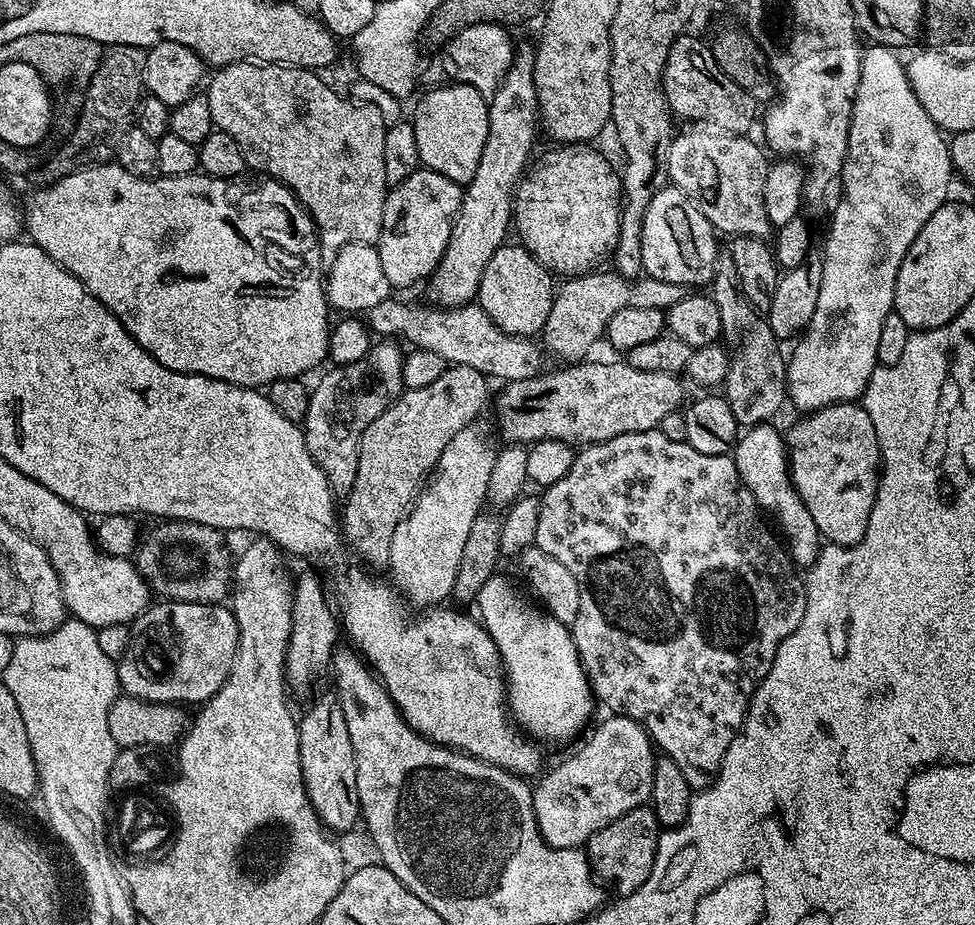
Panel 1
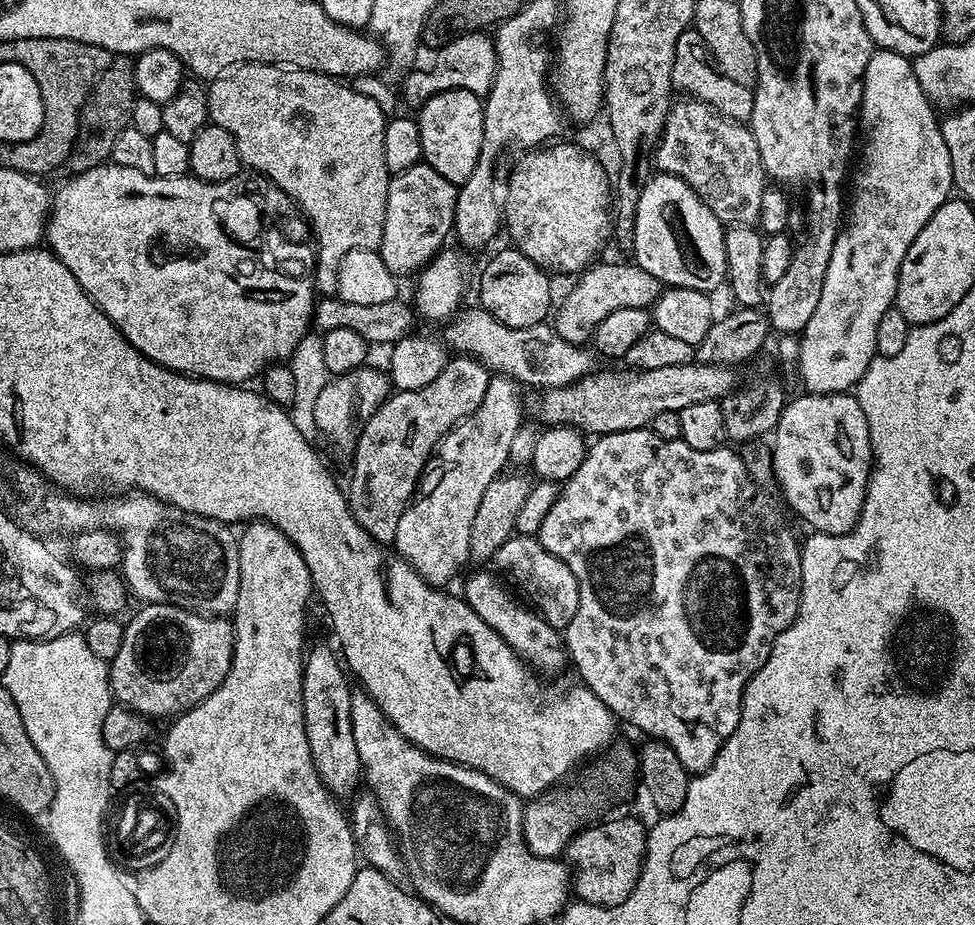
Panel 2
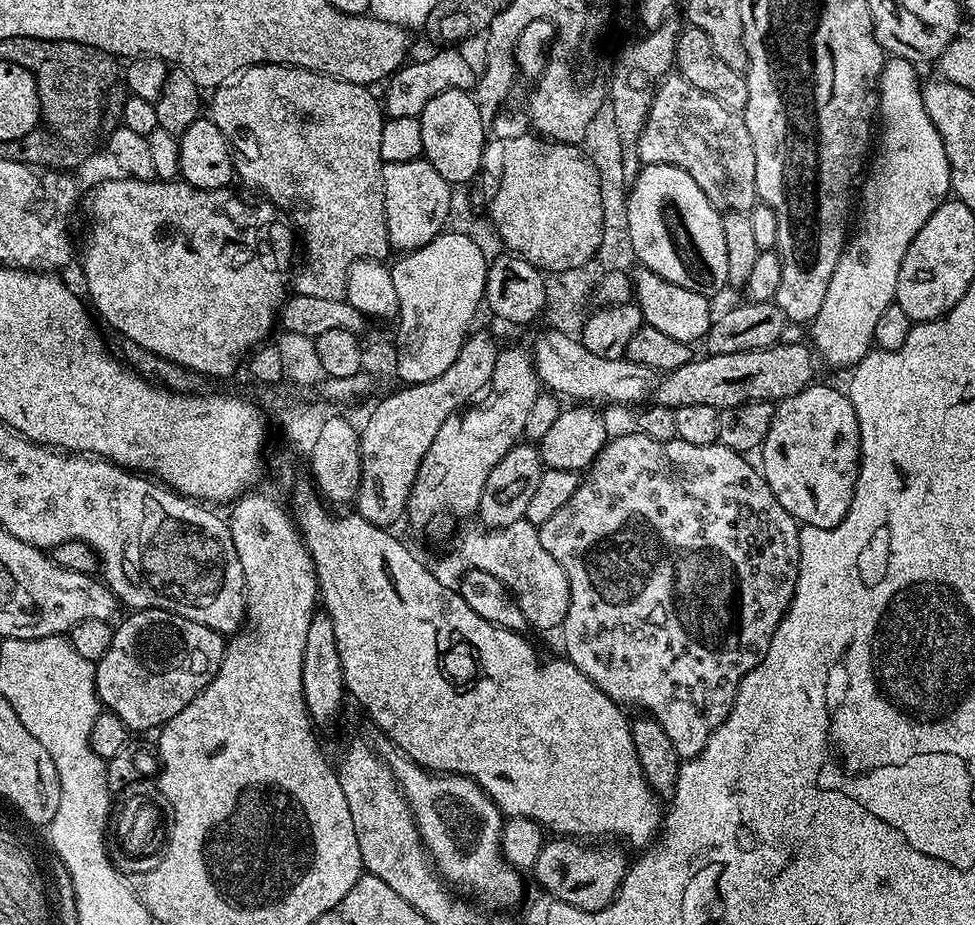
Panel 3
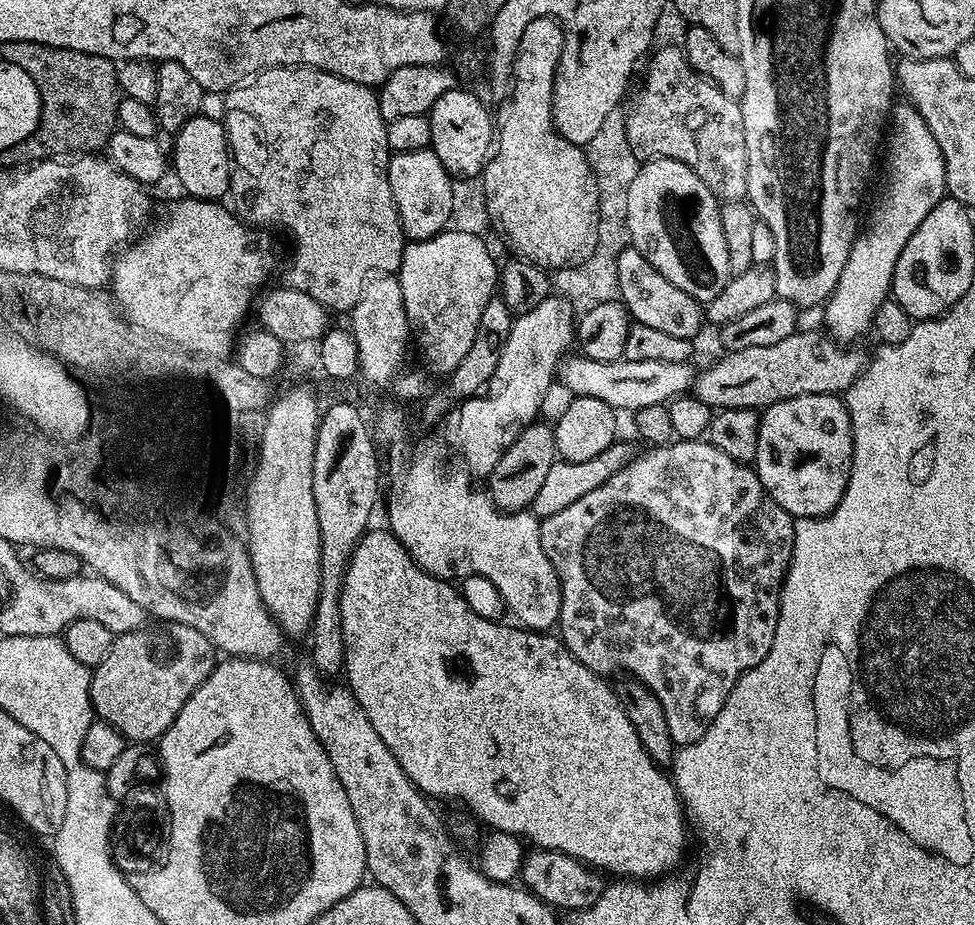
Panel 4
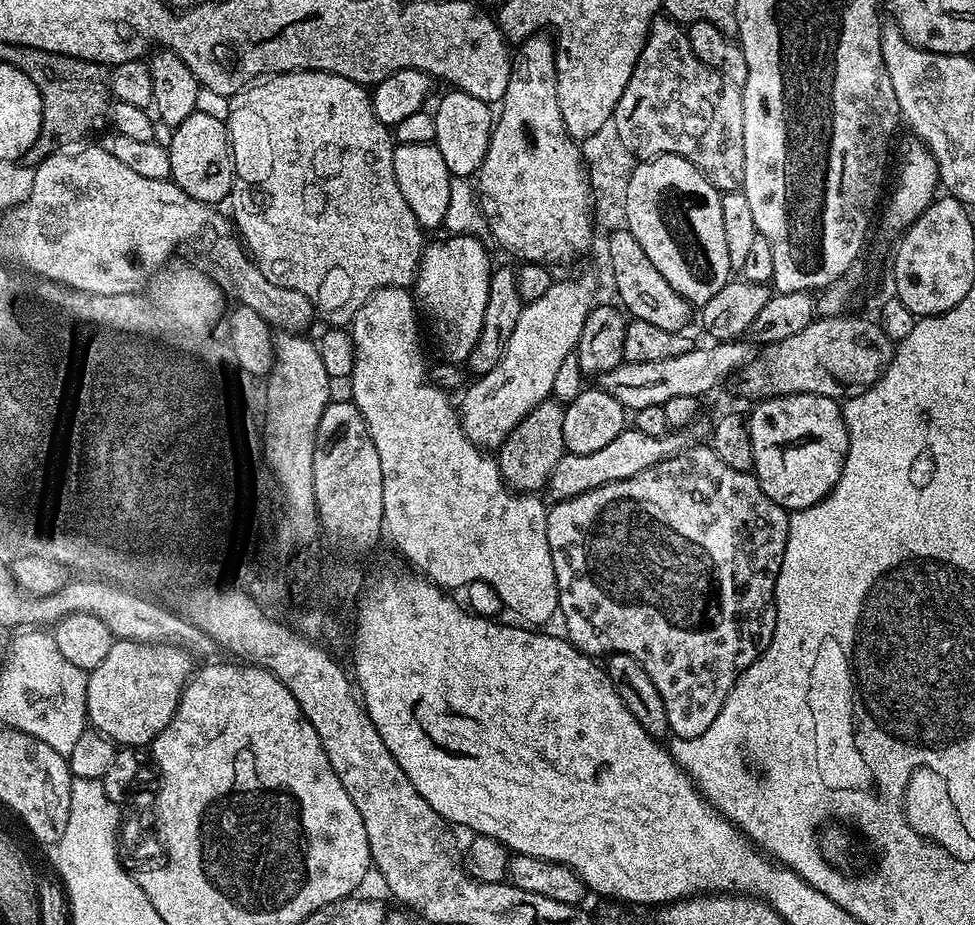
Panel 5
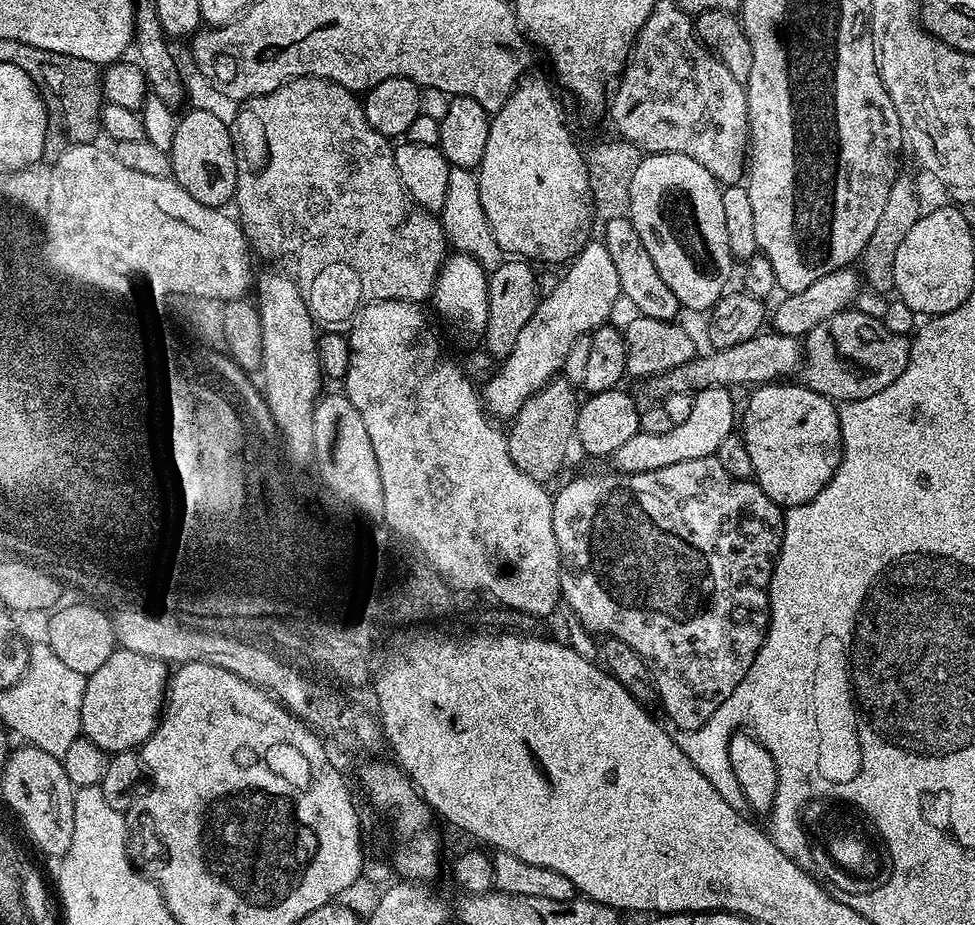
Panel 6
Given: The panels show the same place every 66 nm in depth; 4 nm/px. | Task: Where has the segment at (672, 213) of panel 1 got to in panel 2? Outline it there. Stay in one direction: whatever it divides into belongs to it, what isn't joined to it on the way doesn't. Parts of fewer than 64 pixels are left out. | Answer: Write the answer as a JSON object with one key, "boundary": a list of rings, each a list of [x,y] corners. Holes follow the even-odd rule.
{"boundary":[[[656,174],[642,190],[642,198],[638,198],[630,251],[636,255],[634,263],[646,274],[654,274],[661,285],[712,294],[728,275],[724,229],[725,225],[694,194],[688,181],[680,176]]]}

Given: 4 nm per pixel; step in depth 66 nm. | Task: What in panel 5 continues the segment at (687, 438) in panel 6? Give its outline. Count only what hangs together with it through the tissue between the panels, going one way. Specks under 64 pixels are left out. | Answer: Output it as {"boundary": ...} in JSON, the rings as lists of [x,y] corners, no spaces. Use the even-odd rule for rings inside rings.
{"boundary":[[[634,426],[625,427],[614,442],[602,446],[602,450],[594,450],[594,454],[574,454],[565,451],[564,456],[558,459],[553,473],[546,485],[547,499],[552,502],[569,500],[578,494],[586,494],[590,490],[598,490],[598,486],[606,486],[610,482],[618,482],[626,478],[634,478],[634,474],[642,474],[642,470],[650,470],[658,462],[678,455],[689,447],[685,433],[680,430],[670,430],[662,438],[653,438],[650,434],[642,434]]]}

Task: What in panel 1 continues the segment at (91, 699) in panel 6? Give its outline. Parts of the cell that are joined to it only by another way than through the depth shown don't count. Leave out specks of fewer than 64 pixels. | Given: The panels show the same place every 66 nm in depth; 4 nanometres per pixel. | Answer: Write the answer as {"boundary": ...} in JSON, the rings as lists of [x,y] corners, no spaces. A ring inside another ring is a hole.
{"boundary":[[[170,599],[156,603],[145,608],[130,625],[128,651],[120,655],[116,665],[120,692],[151,704],[203,705],[226,682],[234,666],[236,651],[240,649],[236,616],[223,603],[195,604]]]}

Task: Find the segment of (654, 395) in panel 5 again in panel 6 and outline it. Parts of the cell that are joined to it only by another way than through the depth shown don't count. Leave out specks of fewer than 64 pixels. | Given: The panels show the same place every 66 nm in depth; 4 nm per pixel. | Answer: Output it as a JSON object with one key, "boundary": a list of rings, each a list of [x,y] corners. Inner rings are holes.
{"boundary":[[[774,330],[761,331],[760,335],[749,338],[747,342],[738,342],[738,346],[709,351],[709,356],[701,355],[690,364],[683,364],[671,372],[653,375],[647,381],[653,397],[663,398],[672,392],[692,392],[702,388],[717,386],[733,386],[732,384],[748,384],[759,386],[779,381],[797,371],[802,364],[802,344],[797,337],[783,336]]]}

